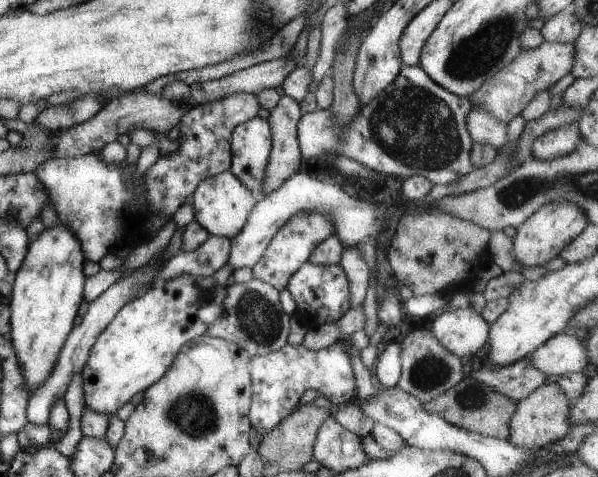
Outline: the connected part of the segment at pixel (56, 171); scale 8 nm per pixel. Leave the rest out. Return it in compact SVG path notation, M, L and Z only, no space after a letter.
M90 152L76 158L50 158L45 160L35 173L44 188L48 190L51 204L54 204L58 218L62 220L68 230L76 234L82 244L85 258L92 262L100 262L104 256L115 251L120 234L128 226L126 212L130 216L144 218L146 234L154 237L168 222L162 214L154 214L146 200L144 192L144 177L140 184L124 180L124 170L119 164L106 164L100 160L97 152Z

